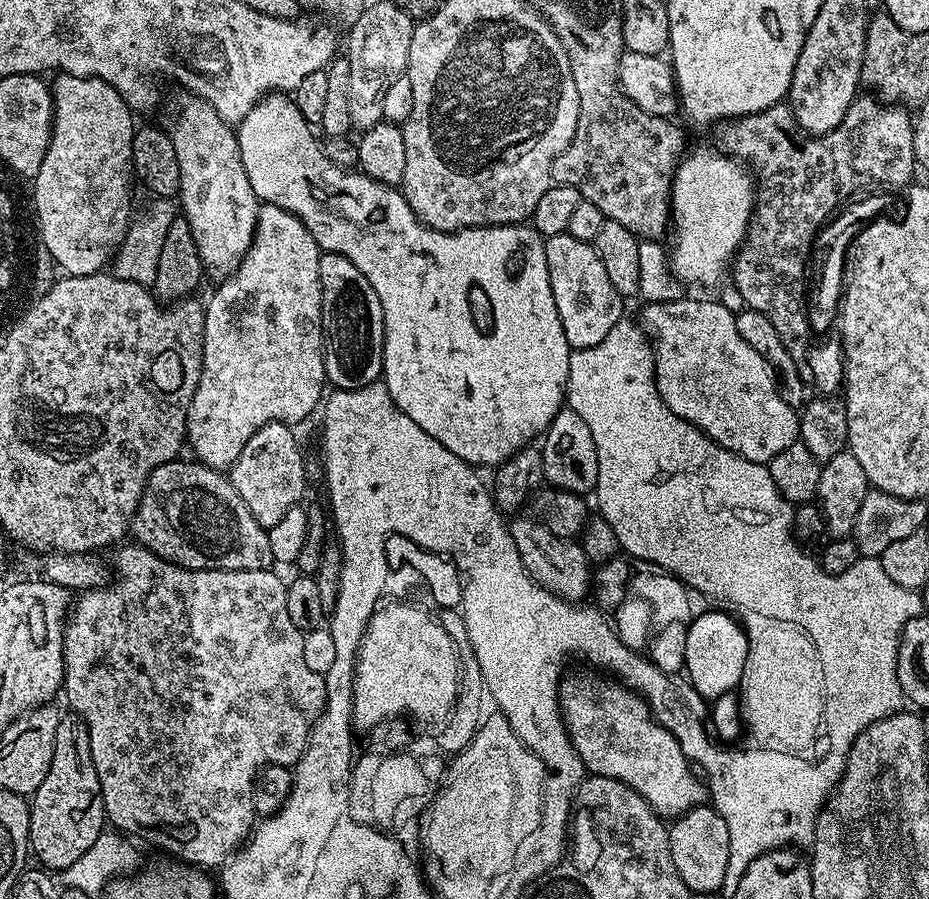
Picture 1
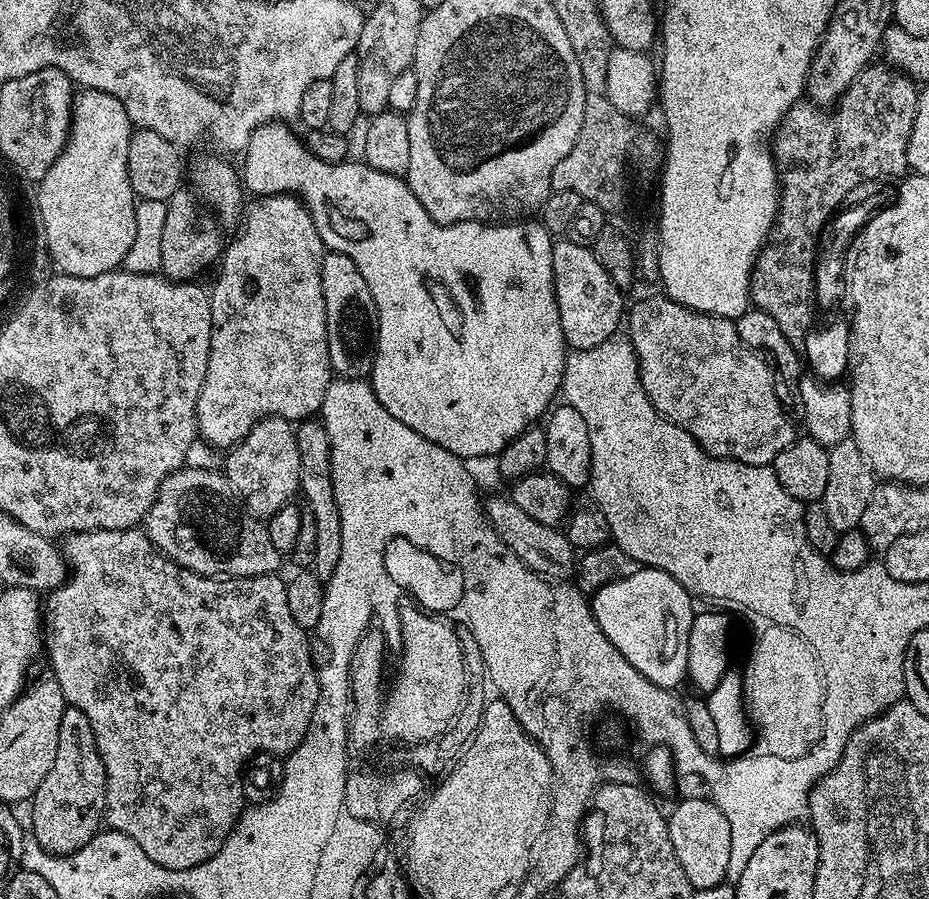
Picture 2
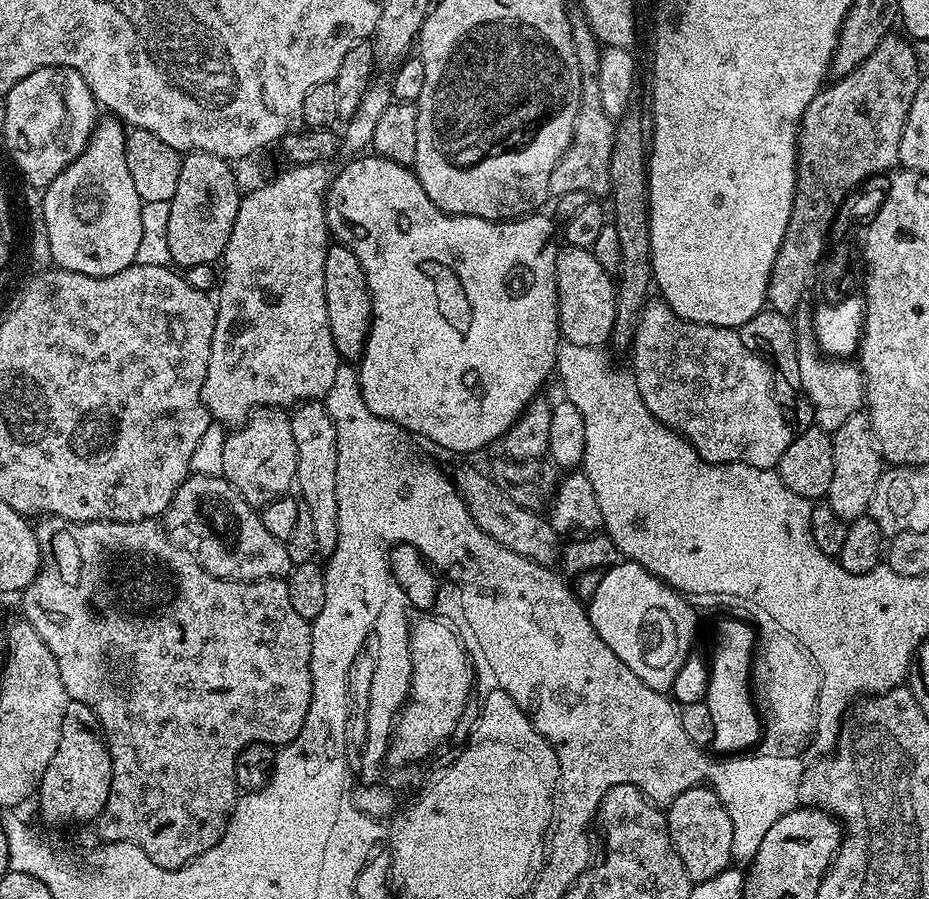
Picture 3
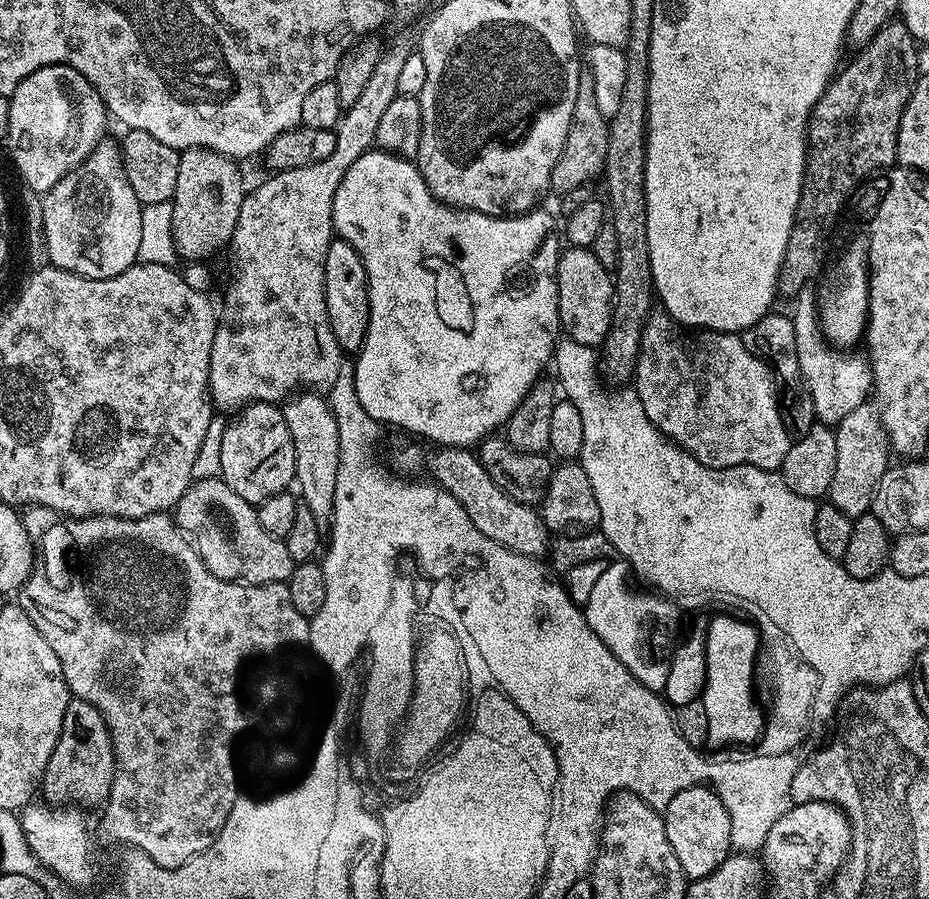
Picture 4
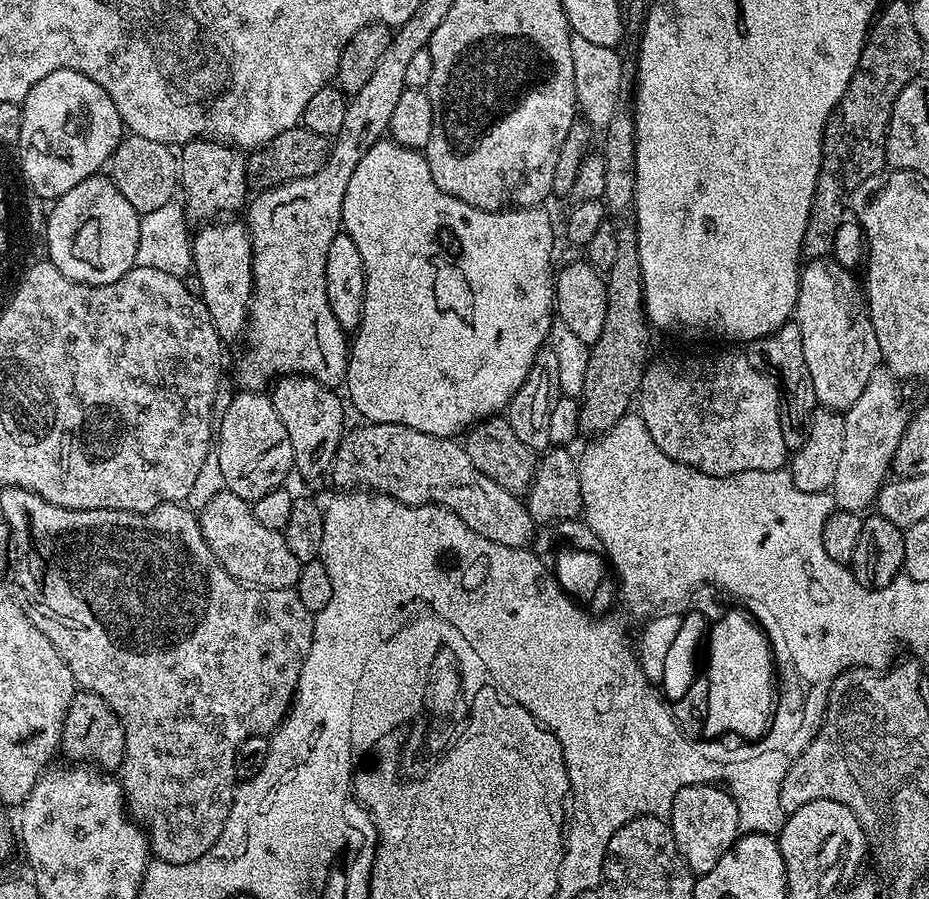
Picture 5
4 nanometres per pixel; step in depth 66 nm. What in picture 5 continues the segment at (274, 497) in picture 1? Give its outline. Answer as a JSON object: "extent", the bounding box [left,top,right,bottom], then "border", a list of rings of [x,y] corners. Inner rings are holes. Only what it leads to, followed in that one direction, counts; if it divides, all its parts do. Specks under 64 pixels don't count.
{"extent":[214,390,293,502],"border":[[[240,390],[224,408],[224,417],[219,417],[218,431],[214,436],[214,451],[222,468],[222,478],[227,491],[249,502],[270,494],[281,487],[288,475],[293,475],[290,434],[274,410],[271,395],[260,390]]]}

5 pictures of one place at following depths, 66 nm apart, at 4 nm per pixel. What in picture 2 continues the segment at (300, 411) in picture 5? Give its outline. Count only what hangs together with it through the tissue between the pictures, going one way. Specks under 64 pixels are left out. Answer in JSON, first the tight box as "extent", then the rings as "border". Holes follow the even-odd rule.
{"extent":[295,418,342,582],"border":[[[305,418],[295,425],[298,442],[298,478],[300,479],[299,495],[304,496],[303,503],[314,513],[314,531],[318,542],[314,542],[314,562],[310,565],[316,577],[327,582],[338,566],[338,558],[342,554],[342,514],[338,514],[338,502],[334,498],[334,478],[330,470],[330,438],[326,434],[323,423],[316,418]]]}

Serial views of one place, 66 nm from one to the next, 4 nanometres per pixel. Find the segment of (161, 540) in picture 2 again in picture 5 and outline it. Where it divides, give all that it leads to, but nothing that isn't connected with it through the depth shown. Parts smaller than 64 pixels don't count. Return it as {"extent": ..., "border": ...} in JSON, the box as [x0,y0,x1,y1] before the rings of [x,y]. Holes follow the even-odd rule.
{"extent":[198,491,300,589],"border":[[[220,491],[216,496],[210,498],[204,508],[199,509],[198,519],[202,534],[210,546],[214,559],[228,571],[229,576],[253,588],[295,589],[300,573],[300,560],[294,558],[294,554],[290,554],[283,532],[266,530],[266,526],[262,526],[262,522],[258,522],[258,518],[254,518],[249,501],[238,498],[230,491]]]}

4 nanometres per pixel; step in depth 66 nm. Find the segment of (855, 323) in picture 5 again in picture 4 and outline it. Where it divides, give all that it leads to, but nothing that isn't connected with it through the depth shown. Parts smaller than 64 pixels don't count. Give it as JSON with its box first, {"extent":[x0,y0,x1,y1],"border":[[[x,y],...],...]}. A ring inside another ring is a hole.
{"extent":[790,286,874,426],"border":[[[806,286],[796,293],[794,303],[796,309],[791,309],[790,315],[794,322],[794,346],[798,346],[801,381],[814,402],[817,421],[829,426],[838,425],[846,414],[869,403],[874,392],[872,365],[867,355],[859,356],[856,350],[841,350],[830,343],[820,323],[816,294],[811,287]]]}

